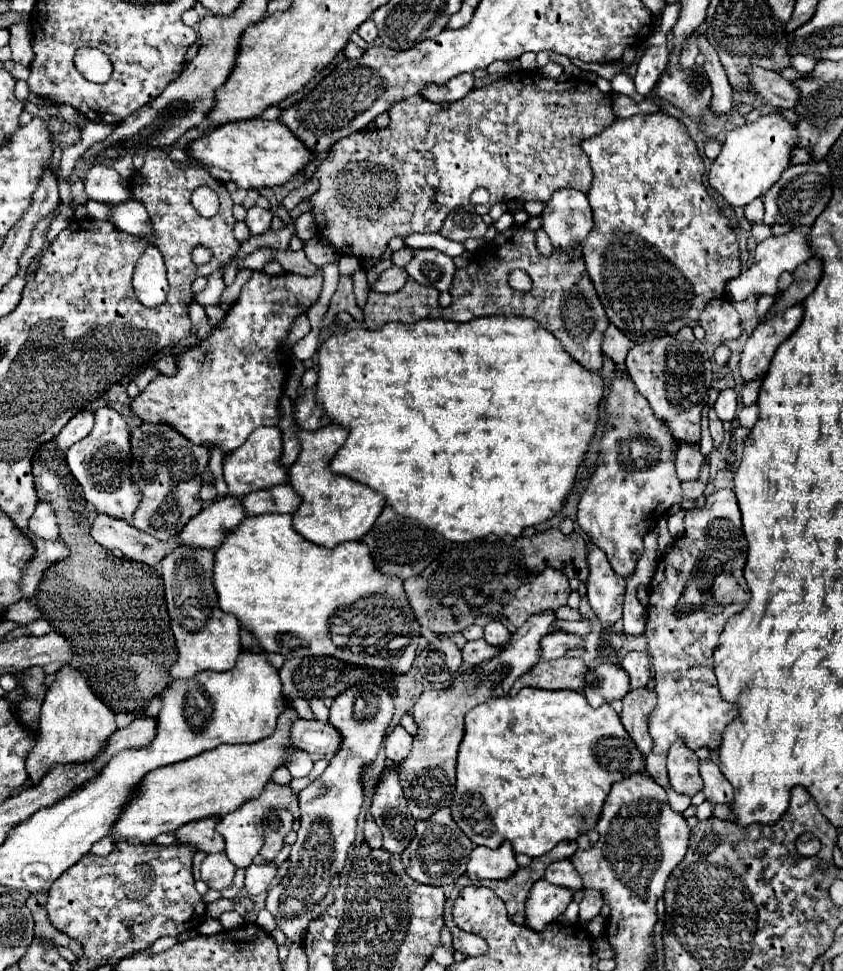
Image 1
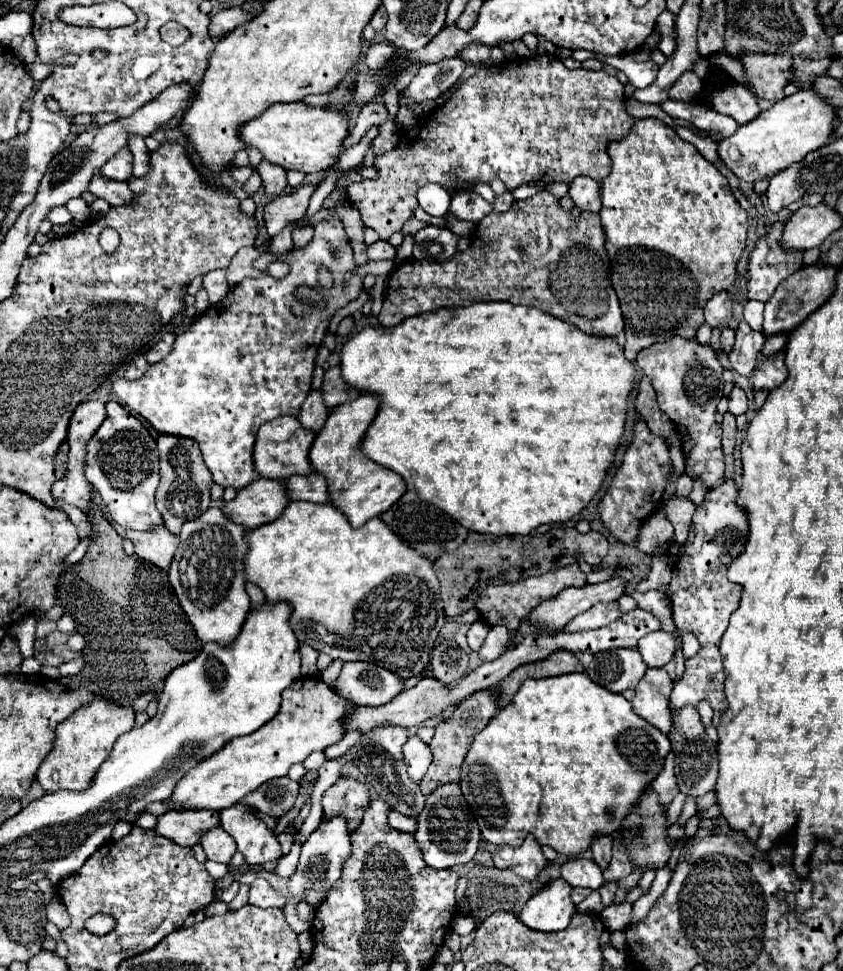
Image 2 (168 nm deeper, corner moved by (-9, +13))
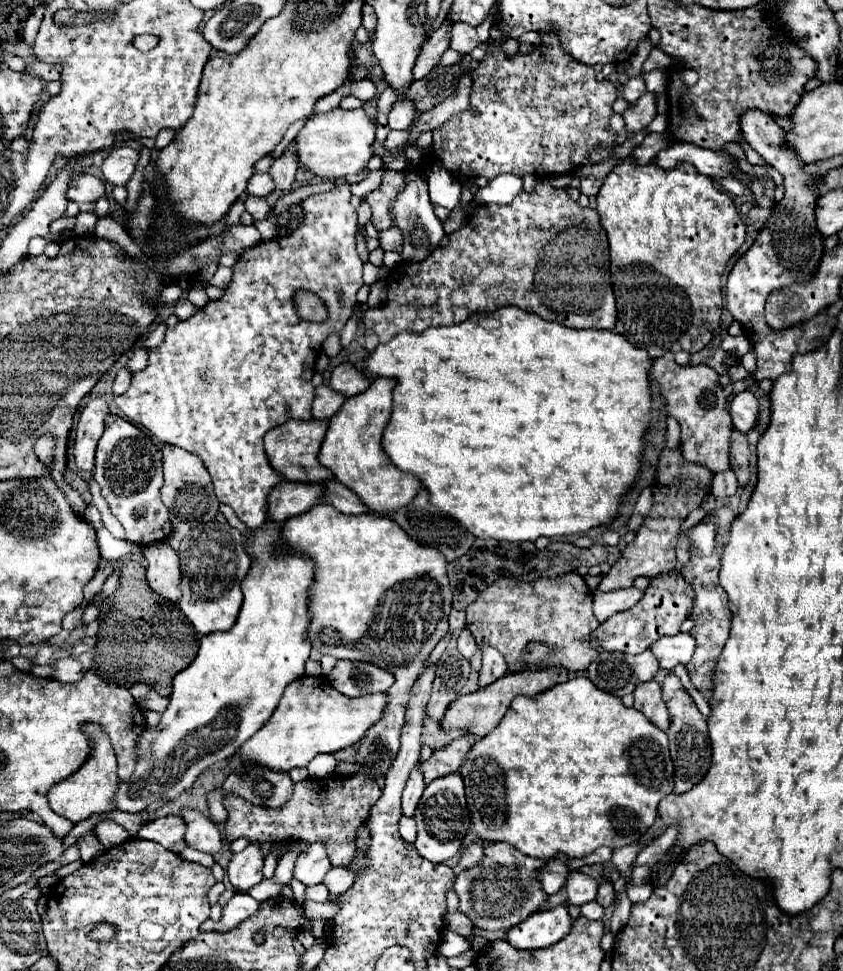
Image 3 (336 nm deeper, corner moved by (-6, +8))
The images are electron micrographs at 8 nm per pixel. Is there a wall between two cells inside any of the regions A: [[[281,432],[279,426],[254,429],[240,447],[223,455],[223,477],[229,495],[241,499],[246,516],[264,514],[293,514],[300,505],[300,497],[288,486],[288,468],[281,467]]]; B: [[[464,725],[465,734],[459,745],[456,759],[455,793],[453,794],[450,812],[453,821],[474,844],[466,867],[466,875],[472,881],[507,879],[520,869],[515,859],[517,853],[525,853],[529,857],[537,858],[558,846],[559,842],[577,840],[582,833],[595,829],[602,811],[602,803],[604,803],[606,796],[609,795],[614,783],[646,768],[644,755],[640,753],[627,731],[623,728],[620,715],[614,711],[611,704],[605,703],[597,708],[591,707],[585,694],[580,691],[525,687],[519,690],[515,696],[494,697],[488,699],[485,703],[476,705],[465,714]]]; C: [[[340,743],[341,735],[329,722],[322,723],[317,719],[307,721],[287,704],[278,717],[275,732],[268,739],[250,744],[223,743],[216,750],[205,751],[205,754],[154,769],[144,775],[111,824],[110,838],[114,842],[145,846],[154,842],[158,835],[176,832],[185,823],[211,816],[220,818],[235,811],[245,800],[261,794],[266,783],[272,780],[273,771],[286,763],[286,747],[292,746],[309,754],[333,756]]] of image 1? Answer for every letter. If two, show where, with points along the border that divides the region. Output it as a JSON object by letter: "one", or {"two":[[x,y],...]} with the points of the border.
{"A":{"two":[[287,482],[258,490],[250,490],[240,498]]},"B":{"two":[[474,846],[484,845],[495,848],[506,840],[516,853]]},"C":{"two":[[299,718],[295,718],[289,724],[289,739],[292,745]]}}

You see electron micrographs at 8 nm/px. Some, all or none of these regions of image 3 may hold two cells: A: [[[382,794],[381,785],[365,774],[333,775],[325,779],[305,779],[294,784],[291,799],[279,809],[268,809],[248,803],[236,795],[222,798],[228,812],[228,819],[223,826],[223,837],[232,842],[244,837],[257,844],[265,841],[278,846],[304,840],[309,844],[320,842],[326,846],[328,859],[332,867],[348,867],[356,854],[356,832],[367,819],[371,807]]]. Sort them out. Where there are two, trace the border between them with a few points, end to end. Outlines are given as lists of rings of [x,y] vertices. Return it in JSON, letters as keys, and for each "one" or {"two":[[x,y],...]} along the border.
{"A":"one"}

